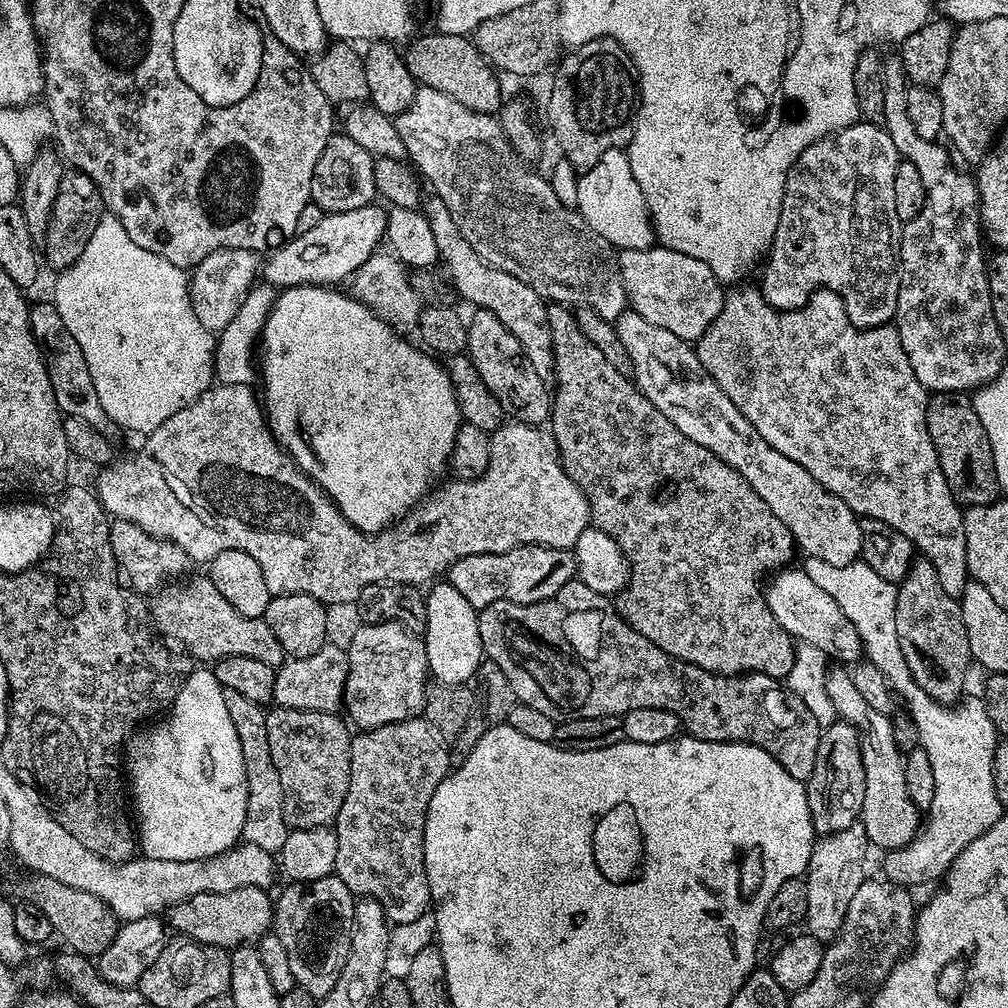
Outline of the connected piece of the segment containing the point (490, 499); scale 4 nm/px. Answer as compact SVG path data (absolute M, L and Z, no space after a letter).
M217 383L193 404L178 410L178 414L170 414L170 418L166 418L158 430L147 433L147 437L152 440L152 452L164 460L164 472L168 472L172 488L176 488L176 496L180 496L184 504L192 504L200 517L204 516L205 524L224 528L224 540L236 544L234 550L250 554L250 558L262 566L266 586L270 586L273 596L301 592L318 598L325 606L351 605L360 591L371 584L427 585L443 577L458 558L505 552L521 544L572 550L579 535L590 527L586 498L566 474L551 431L534 424L505 422L491 433L490 466L486 466L482 478L445 479L395 524L375 534L359 532L346 522L336 509L336 503L309 480L280 447L268 427L261 401L252 390L246 384Z

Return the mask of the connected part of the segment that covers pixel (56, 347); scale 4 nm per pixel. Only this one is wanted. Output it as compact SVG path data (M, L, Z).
M51 302L45 304L33 303L28 309L28 325L32 337L40 347L40 356L50 378L50 386L54 390L56 405L64 416L77 416L85 420L98 434L112 438L117 435L116 424L102 410L102 402L98 402L98 394L94 390L94 378L90 378L90 370L86 366L86 354L82 354L82 346L78 346L74 334L66 330L66 322L62 322L62 314L58 314L56 305Z

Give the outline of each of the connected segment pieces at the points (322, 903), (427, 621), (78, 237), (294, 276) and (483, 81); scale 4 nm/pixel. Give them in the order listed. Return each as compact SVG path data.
M335 874L326 878L318 878L314 882L298 884L295 882L287 885L274 900L274 933L275 939L282 946L286 946L290 958L290 970L294 970L294 978L299 987L305 988L311 996L323 998L334 990L340 972L350 950L352 941L352 919L356 900L352 891Z
M447 582L433 583L428 590L428 596L426 592L426 599L422 604L422 625L424 624L422 639L425 644L429 673L433 677L436 676L435 679L441 684L461 686L460 684L466 683L467 680L469 683L480 669L481 660L485 659L484 647L478 634L478 609L470 606L470 602L466 602L466 598L462 598L462 594L458 594L458 590L454 590L454 586Z
M67 169L58 188L58 195L50 214L50 224L42 241L42 256L45 263L48 262L56 272L64 271L73 265L82 256L82 251L105 212L101 192L94 186L93 180L85 172Z
M375 203L362 206L358 210L345 212L329 212L322 222L305 232L297 232L292 239L280 247L271 249L262 264L262 280L265 285L276 290L295 288L298 284L318 284L321 286L339 285L339 280L347 281L376 251L381 247L388 231L388 218L383 207L376 208Z
M437 31L435 35L417 35L407 45L409 48L403 49L406 70L410 70L417 85L442 90L442 94L450 94L454 102L462 102L462 106L473 108L476 112L499 113L502 105L499 80L501 77L494 71L488 59L478 51L475 43L467 35L441 31Z

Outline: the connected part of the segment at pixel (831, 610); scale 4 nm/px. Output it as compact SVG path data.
M788 566L773 576L776 577L763 589L764 601L777 622L793 638L810 647L817 647L828 658L833 661L836 659L836 662L844 666L855 665L865 655L866 649L854 622L842 614L842 606L838 606L838 602L834 602L826 590L821 590L810 579L810 574L804 572L803 567Z

